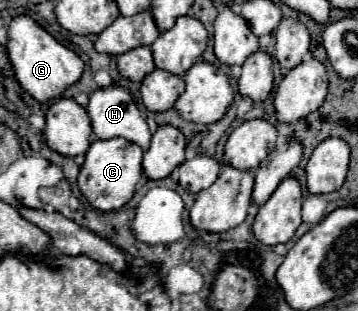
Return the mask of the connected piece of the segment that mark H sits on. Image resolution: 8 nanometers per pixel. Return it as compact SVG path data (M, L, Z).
M110 84L108 88L98 88L96 92L92 92L90 96L90 102L86 106L88 114L90 114L90 120L92 120L92 128L94 128L94 134L102 140L106 138L126 138L134 144L138 144L142 150L146 150L150 146L150 128L146 124L146 120L142 118L138 106L134 104L132 100L132 94L126 86L118 86L118 84Z

